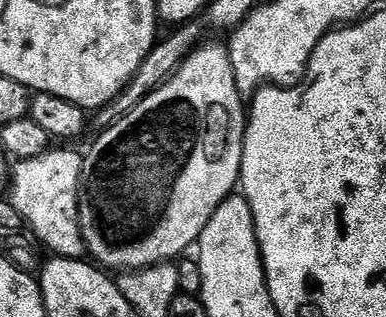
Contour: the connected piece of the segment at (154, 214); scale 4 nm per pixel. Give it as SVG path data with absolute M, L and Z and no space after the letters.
M202 43L190 53L188 59L178 67L169 80L164 81L139 107L135 107L117 122L100 130L101 134L93 141L93 146L83 157L81 186L79 187L79 227L85 240L85 252L100 268L106 271L128 271L146 269L152 265L172 262L180 258L184 249L192 250L201 240L203 227L211 219L222 203L238 188L241 180L241 160L245 146L245 127L247 124L247 105L235 83L235 71L231 67L228 48L224 44L209 45Z

